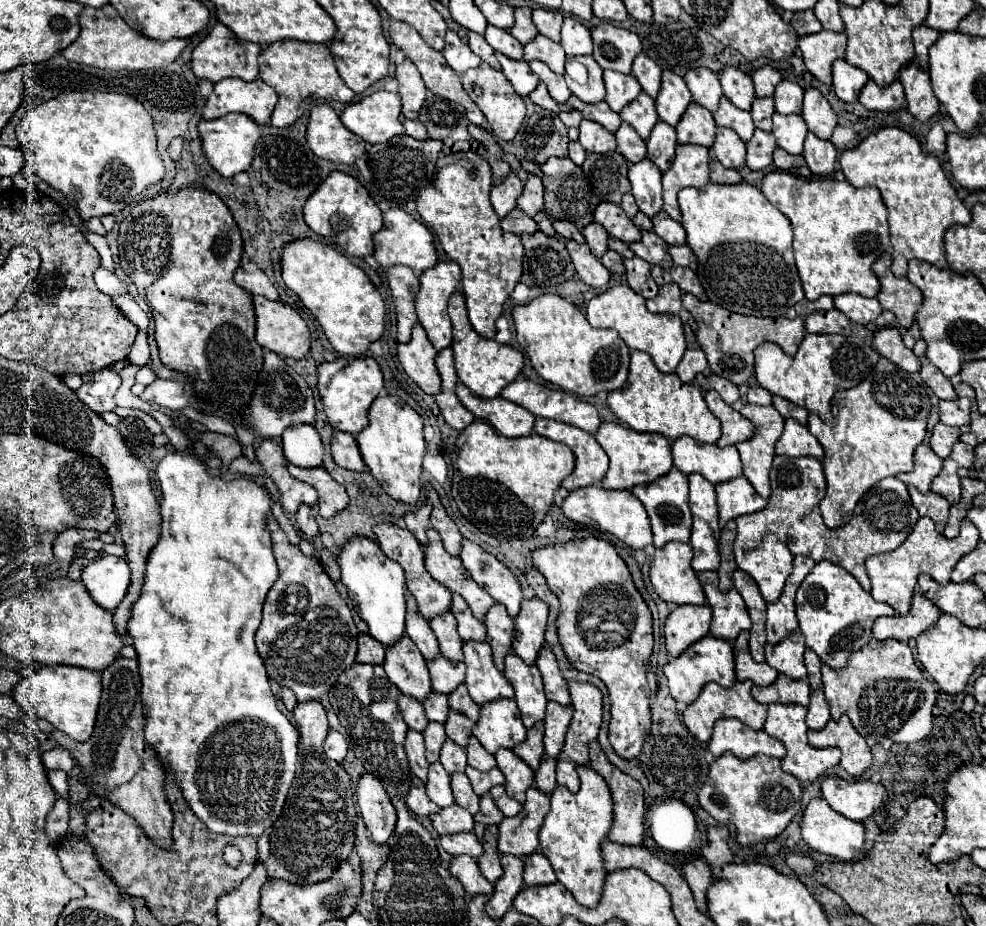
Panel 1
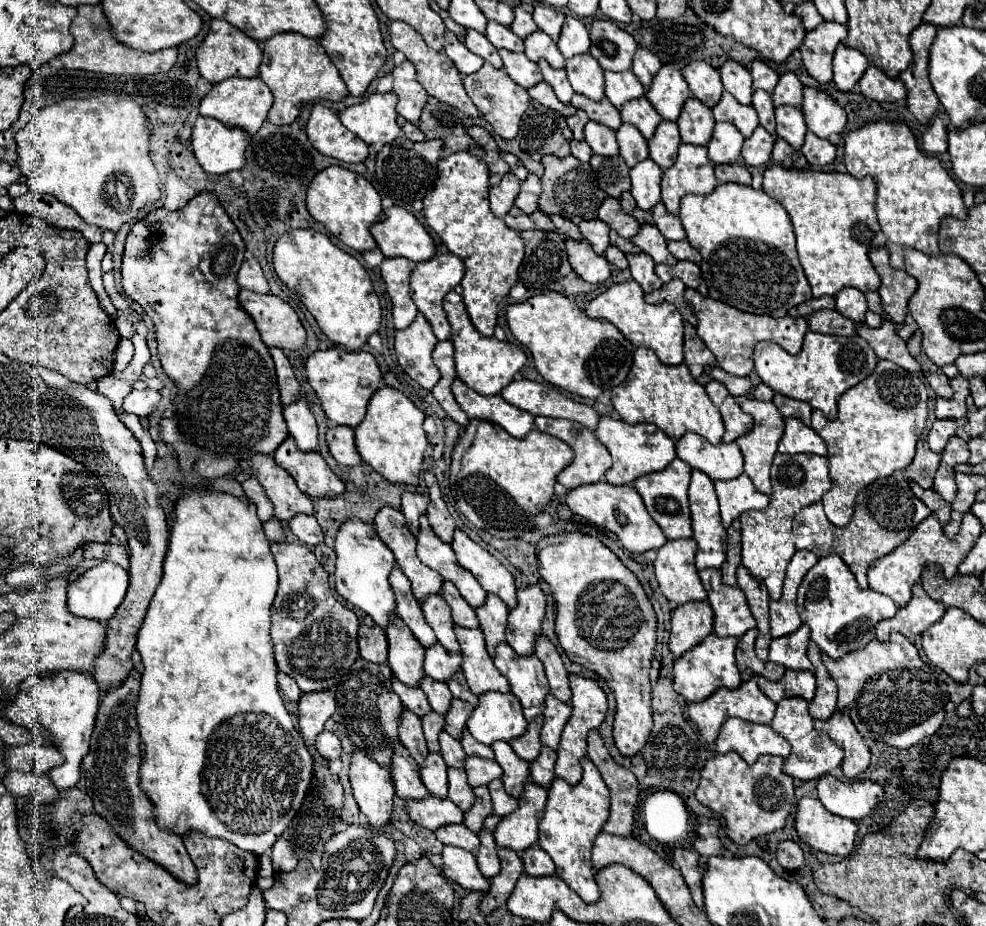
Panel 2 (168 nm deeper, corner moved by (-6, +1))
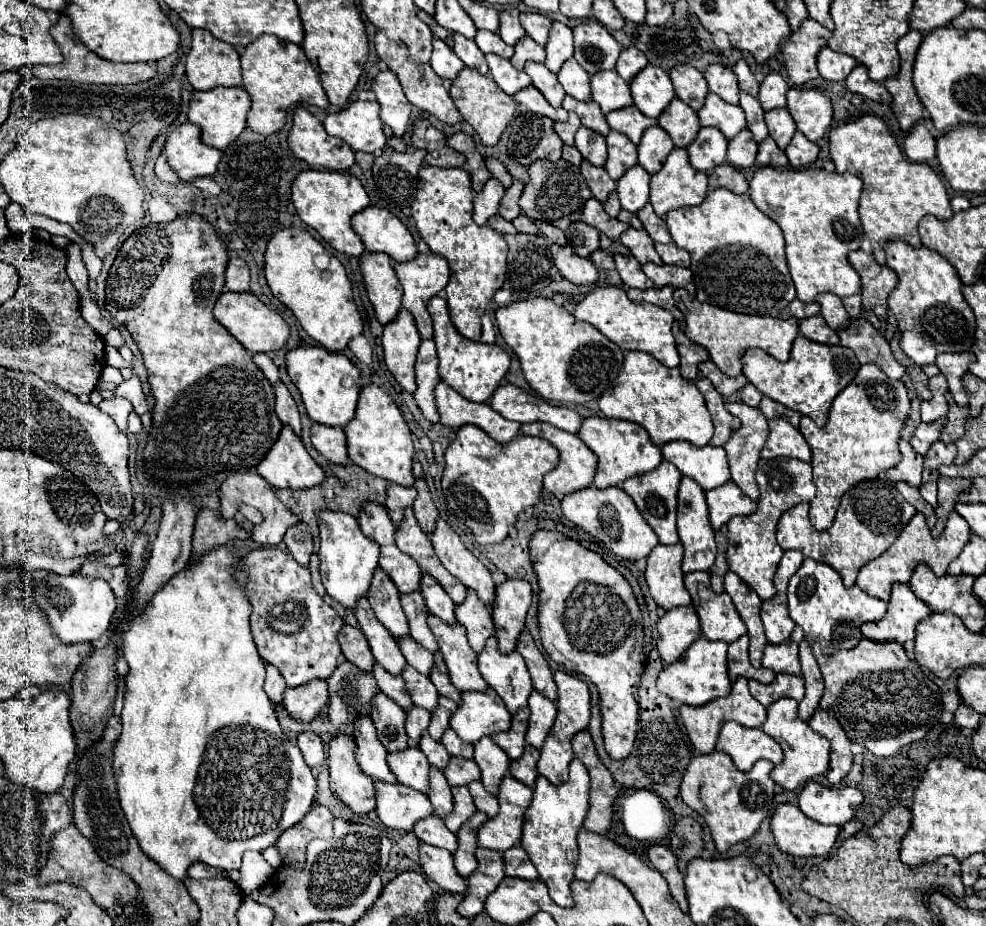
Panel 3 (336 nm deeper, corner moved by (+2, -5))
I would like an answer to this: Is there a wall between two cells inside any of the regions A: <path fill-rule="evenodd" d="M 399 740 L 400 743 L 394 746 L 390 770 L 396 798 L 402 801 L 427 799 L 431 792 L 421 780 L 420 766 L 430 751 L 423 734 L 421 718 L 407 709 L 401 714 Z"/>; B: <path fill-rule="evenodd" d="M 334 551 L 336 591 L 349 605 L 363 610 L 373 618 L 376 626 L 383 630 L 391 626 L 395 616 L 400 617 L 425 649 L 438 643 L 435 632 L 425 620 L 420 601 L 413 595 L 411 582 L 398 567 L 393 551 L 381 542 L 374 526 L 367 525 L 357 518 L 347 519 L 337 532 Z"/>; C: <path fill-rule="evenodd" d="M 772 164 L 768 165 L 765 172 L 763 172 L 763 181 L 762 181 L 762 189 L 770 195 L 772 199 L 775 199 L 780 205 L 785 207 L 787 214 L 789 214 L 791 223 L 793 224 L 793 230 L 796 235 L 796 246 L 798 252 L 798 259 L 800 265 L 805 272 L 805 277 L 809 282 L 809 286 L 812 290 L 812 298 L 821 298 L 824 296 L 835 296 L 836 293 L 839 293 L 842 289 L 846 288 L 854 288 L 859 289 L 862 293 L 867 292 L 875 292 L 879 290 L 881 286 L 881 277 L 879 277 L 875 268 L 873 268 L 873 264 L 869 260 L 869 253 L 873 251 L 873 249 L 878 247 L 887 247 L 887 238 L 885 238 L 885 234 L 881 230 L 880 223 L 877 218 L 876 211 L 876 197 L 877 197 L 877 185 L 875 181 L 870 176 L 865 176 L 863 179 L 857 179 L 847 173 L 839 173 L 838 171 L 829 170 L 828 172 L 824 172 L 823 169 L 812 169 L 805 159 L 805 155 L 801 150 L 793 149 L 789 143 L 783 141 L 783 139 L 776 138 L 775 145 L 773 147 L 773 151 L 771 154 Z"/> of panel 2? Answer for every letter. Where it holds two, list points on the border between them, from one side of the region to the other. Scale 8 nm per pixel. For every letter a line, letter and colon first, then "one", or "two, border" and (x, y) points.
A: two, border (399, 743), (403, 745), (420, 765)
B: two, border (397, 565), (389, 575), (389, 583), (394, 590), (397, 615)
C: two, border (773, 163), (778, 163), (788, 168), (806, 169), (810, 167)

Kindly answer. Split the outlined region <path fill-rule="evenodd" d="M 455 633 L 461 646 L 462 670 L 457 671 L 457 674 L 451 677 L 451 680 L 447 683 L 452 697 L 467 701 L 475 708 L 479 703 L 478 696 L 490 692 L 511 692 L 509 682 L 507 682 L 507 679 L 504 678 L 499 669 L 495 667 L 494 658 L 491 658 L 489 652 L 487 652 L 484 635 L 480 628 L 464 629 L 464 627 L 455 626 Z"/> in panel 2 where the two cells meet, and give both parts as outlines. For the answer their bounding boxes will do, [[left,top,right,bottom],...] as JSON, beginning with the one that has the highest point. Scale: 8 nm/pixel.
[[455,626,511,696],[447,670,479,708]]

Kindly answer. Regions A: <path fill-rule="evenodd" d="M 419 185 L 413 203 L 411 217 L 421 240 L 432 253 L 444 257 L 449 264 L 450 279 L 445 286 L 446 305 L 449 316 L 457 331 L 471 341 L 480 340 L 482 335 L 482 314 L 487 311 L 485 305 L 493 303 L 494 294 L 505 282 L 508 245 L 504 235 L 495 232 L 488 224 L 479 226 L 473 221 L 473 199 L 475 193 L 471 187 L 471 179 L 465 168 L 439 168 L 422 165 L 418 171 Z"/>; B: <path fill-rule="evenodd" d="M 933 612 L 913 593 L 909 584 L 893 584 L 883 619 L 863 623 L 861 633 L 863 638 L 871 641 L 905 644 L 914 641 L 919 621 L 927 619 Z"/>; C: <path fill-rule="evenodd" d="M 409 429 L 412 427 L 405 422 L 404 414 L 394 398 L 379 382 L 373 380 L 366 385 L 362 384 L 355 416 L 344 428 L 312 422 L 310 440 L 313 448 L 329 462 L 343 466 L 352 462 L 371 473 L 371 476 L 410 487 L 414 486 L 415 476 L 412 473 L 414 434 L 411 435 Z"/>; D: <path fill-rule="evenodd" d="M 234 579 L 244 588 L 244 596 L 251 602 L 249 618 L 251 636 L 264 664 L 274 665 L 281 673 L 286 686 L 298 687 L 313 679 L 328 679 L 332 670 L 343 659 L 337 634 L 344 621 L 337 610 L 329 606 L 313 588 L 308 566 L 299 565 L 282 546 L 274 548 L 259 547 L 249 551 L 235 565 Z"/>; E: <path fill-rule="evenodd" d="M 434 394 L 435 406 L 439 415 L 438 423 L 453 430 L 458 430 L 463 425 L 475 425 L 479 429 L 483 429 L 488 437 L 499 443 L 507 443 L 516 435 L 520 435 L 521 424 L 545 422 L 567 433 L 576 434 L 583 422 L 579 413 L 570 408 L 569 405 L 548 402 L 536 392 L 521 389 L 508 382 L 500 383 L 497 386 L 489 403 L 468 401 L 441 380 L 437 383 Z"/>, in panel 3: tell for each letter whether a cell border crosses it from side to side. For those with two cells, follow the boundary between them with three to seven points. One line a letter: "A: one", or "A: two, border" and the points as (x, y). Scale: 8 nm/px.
A: one
B: one
C: two, border (344, 428), (345, 444), (350, 461)
D: one
E: two, border (489, 403), (496, 412), (520, 424)

